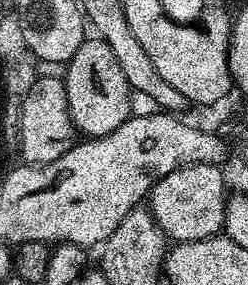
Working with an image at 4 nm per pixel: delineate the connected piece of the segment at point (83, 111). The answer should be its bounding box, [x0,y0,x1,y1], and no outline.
[65,39,131,138]

